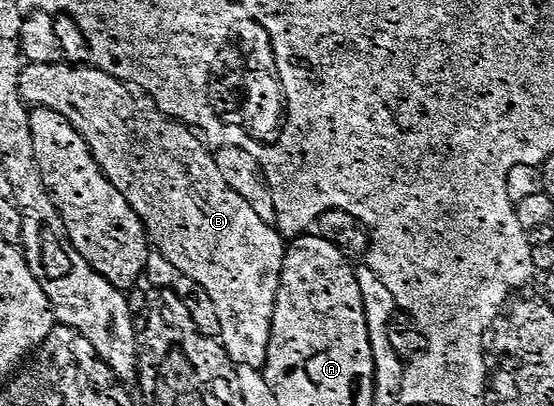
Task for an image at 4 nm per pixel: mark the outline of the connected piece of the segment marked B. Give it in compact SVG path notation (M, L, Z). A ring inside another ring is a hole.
M67 61L55 63L54 65L28 63L18 77L18 85L20 86L20 92L25 103L32 107L54 109L54 113L62 113L62 117L66 117L66 121L70 121L70 125L74 125L74 129L78 129L78 133L86 141L86 145L90 149L94 161L98 161L102 173L111 181L114 189L118 189L118 193L122 193L122 197L126 197L130 209L134 209L134 213L138 213L138 217L142 221L145 231L148 233L151 246L165 255L167 261L170 261L174 265L177 273L185 275L188 278L193 278L194 281L202 285L203 289L206 289L207 293L210 293L211 300L214 301L215 308L218 311L218 318L221 322L219 340L223 343L225 349L228 350L228 356L232 358L233 363L237 367L263 369L266 365L268 346L270 345L270 337L272 336L274 305L278 301L278 289L280 288L280 278L282 277L286 239L285 236L276 230L273 224L262 221L262 217L258 217L258 213L254 213L254 208L244 198L238 197L238 193L234 193L234 189L230 189L230 185L226 185L226 180L222 178L222 173L216 164L215 154L209 150L203 138L193 128L184 126L184 124L176 119L169 119L160 110L160 106L153 101L151 95L123 83L120 79L114 78L110 73L100 70L95 65L73 65Z

